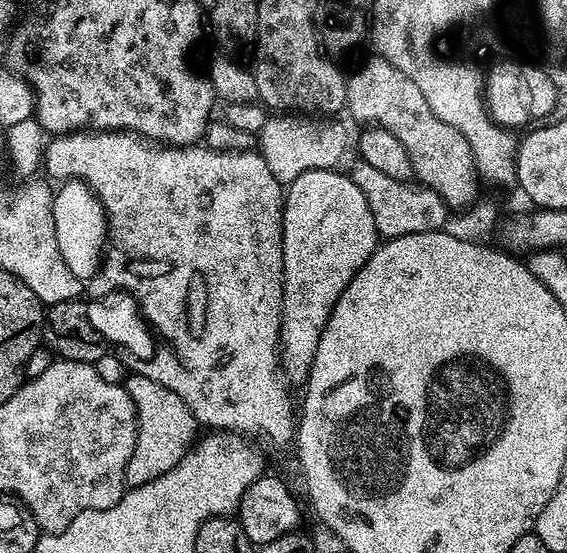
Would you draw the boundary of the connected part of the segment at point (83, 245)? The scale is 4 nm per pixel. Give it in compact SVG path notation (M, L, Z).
M65 179L52 197L55 240L66 266L81 282L91 281L102 264L107 243L108 219L100 198L80 179Z

